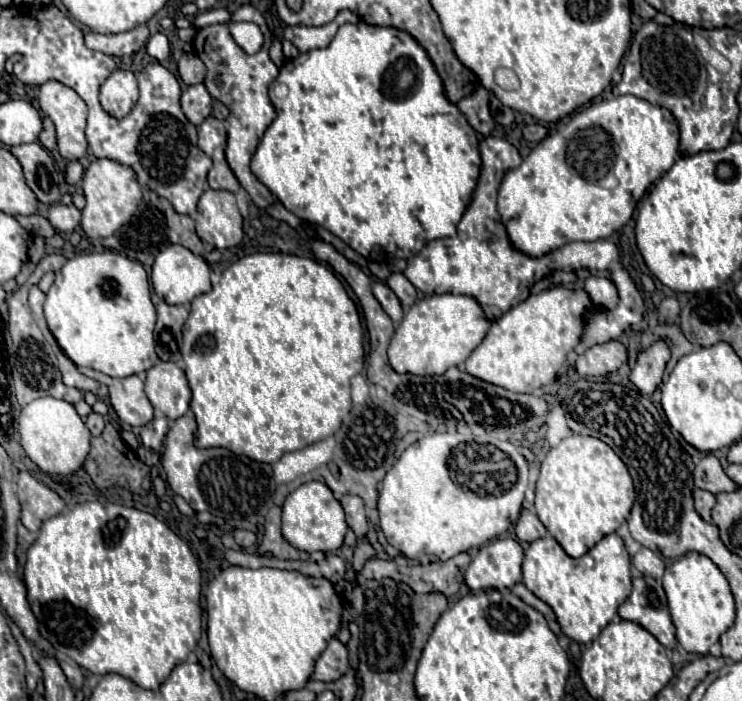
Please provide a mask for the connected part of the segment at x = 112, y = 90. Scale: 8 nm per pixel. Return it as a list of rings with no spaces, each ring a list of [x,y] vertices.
[[[117,69],[109,75],[109,79],[101,85],[101,105],[111,117],[125,117],[133,105],[137,103],[139,91],[137,91],[137,79],[131,71]]]

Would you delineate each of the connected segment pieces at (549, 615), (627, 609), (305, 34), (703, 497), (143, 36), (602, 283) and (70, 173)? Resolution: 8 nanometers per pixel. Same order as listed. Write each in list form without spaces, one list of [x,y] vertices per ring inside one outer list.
[[[517,583],[515,587],[513,587],[513,593],[517,595],[517,597],[521,597],[527,605],[531,605],[531,607],[535,607],[537,611],[541,611],[543,615],[545,615],[545,619],[547,619],[547,623],[549,623],[549,627],[551,627],[551,631],[557,635],[557,637],[563,637],[563,631],[561,631],[561,627],[557,625],[557,619],[555,619],[555,613],[553,613],[553,609],[547,605],[547,603],[543,603],[541,599],[537,599],[523,583]]]
[[[651,577],[633,579],[633,593],[621,603],[619,607],[621,619],[635,621],[645,627],[657,641],[667,647],[675,649],[675,625],[669,615],[667,597],[663,587]]]
[[[341,11],[331,23],[321,25],[321,27],[303,27],[303,25],[295,25],[295,27],[285,27],[283,29],[283,37],[287,41],[291,41],[301,53],[309,51],[309,49],[323,49],[331,43],[333,35],[337,33],[337,29],[343,23],[357,23],[359,17],[353,11]]]
[[[695,489],[693,491],[693,499],[695,499],[695,511],[701,515],[701,519],[711,522],[711,512],[713,505],[715,505],[715,495],[713,493],[705,493],[703,489]]]
[[[137,25],[131,31],[125,33],[117,33],[117,35],[101,35],[101,33],[87,33],[85,35],[85,45],[89,49],[101,51],[105,55],[131,55],[135,51],[139,51],[149,39],[149,29],[147,25]]]
[[[593,275],[585,281],[585,289],[587,293],[591,295],[593,303],[597,307],[605,307],[605,309],[615,309],[617,303],[619,303],[619,293],[617,293],[617,287],[605,279],[605,277],[599,277],[599,275]]]
[[[71,161],[71,163],[67,165],[67,173],[65,173],[67,183],[75,185],[75,183],[81,181],[81,177],[83,177],[83,167],[81,167],[81,163],[79,163],[79,161]]]

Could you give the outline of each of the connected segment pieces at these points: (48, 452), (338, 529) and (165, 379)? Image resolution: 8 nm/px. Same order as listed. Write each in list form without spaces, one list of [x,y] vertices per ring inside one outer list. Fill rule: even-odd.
[[[41,397],[31,401],[21,409],[17,421],[17,429],[21,435],[21,445],[29,459],[49,475],[71,475],[79,471],[89,457],[91,449],[91,433],[83,419],[77,415],[75,407],[63,399]]]
[[[309,481],[287,495],[283,503],[283,537],[301,551],[335,551],[343,545],[347,531],[345,513],[333,491],[321,481]]]
[[[159,361],[147,371],[145,393],[155,411],[171,421],[183,417],[189,409],[191,389],[187,385],[185,371],[173,361]]]

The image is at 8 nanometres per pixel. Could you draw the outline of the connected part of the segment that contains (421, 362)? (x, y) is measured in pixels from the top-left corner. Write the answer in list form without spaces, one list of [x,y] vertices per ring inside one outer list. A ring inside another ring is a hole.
[[[443,293],[443,295],[429,295],[421,301],[417,301],[403,317],[399,327],[395,329],[395,335],[389,345],[389,363],[397,373],[413,373],[413,375],[441,375],[449,367],[457,367],[463,363],[469,353],[483,341],[483,337],[489,331],[489,319],[485,317],[481,305],[469,297],[469,295],[453,295],[453,293]]]

